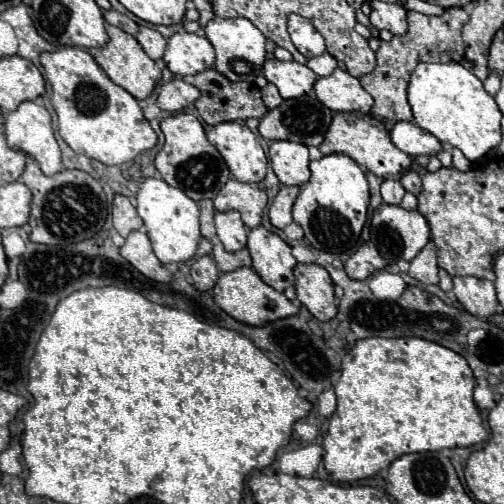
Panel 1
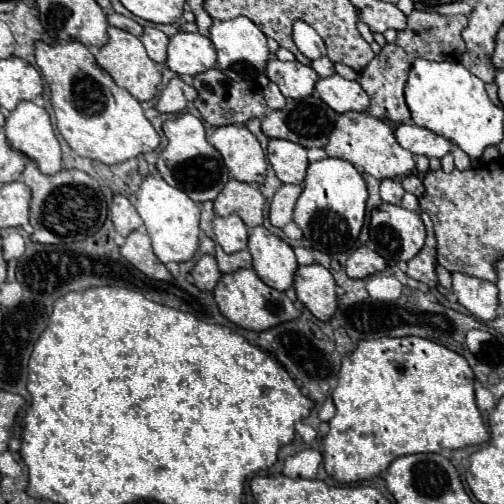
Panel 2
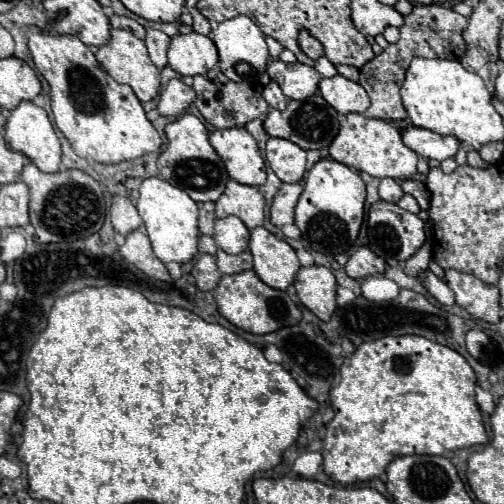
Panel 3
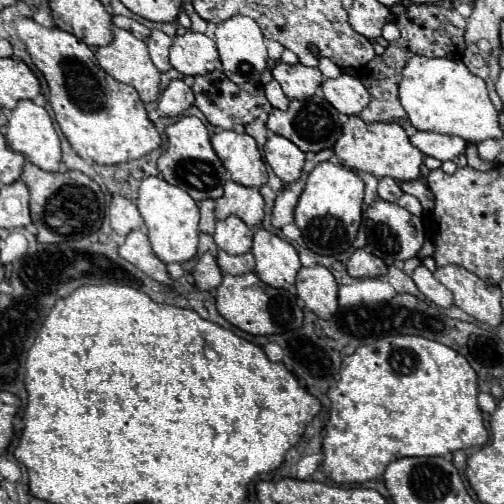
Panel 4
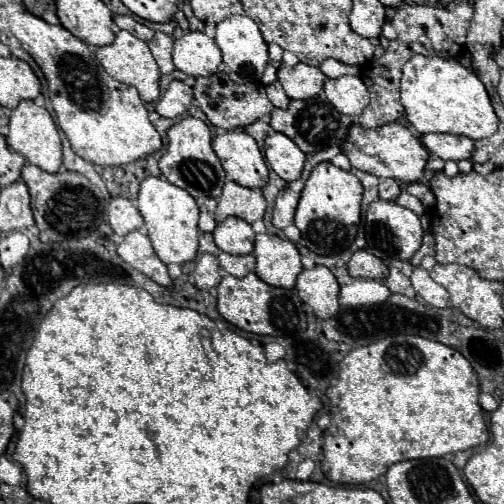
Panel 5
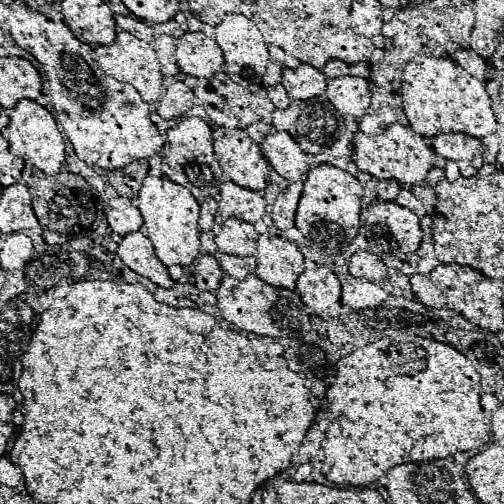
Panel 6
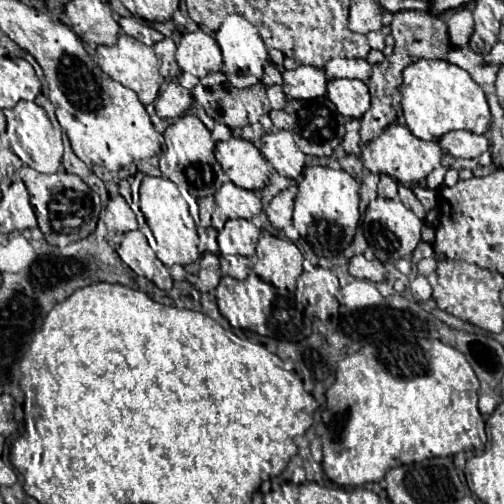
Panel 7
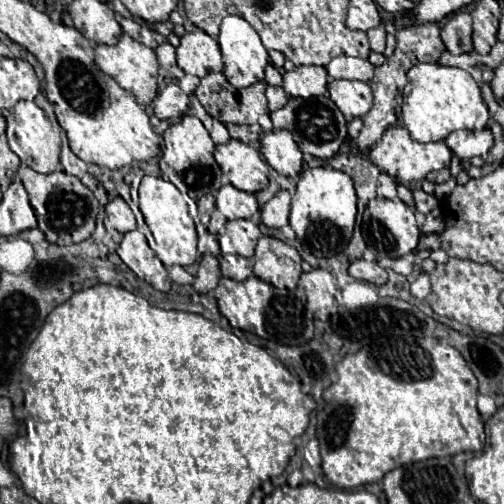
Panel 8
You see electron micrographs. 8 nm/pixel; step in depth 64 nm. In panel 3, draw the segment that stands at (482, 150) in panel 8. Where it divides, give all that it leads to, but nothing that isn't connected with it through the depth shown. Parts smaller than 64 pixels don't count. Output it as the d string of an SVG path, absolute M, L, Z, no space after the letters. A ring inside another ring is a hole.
M408 126L402 132L402 138L404 138L404 144L414 152L418 152L420 156L434 158L440 162L446 158L452 158L460 146L460 142L454 136L442 136L416 126Z

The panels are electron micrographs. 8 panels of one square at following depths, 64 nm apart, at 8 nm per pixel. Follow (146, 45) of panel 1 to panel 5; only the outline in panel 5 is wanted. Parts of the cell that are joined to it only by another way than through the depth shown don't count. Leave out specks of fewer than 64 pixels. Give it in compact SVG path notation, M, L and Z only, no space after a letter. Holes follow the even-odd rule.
M156 32L156 36L148 42L148 48L154 56L154 60L158 62L158 68L162 74L174 72L174 64L172 64L172 44L174 38L164 34L164 32Z

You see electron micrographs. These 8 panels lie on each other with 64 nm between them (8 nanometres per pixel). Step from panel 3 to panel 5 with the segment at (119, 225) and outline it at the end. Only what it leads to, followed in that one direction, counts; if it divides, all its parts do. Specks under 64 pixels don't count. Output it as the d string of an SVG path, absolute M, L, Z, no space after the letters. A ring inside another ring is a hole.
M114 196L108 204L108 220L116 234L126 236L132 230L138 230L142 226L142 216L136 210L136 206L122 196Z

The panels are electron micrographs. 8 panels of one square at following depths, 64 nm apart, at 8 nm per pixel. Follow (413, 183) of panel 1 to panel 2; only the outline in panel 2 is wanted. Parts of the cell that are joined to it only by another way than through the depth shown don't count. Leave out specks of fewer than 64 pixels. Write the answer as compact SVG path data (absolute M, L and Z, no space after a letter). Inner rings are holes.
M406 176L402 178L402 186L406 192L412 192L416 198L422 198L424 196L424 184L418 176Z

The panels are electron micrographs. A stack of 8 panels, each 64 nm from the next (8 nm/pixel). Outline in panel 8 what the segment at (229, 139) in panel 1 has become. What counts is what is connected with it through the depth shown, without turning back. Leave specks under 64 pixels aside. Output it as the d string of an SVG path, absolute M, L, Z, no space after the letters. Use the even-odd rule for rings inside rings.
M230 140L216 146L214 158L234 188L254 194L268 186L270 166L260 156L260 152L246 146L244 142Z

